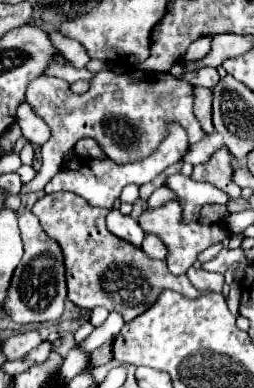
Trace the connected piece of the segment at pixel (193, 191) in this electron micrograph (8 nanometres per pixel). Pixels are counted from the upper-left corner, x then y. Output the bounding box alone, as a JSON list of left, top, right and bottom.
[165,174,229,222]

